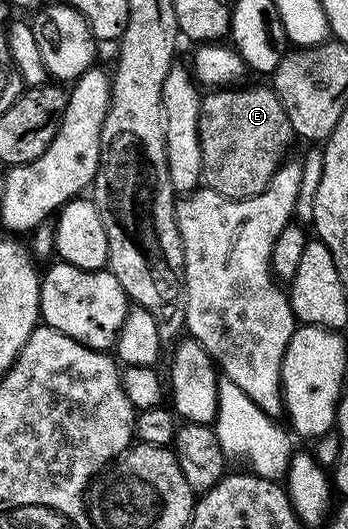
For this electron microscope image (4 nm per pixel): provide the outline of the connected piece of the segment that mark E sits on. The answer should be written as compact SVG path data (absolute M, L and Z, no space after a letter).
M225 86L209 91L200 102L203 183L227 200L262 194L294 141L290 118L286 118L286 110L282 110L282 102L271 87L244 87Z

